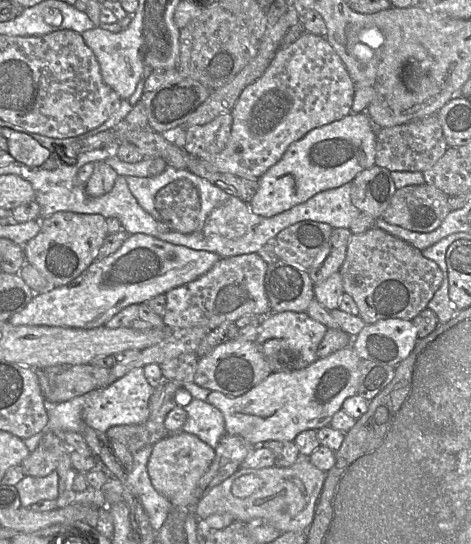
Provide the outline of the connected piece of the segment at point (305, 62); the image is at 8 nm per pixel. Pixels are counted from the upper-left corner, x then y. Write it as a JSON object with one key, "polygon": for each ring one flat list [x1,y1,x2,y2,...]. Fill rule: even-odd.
{"polygon":[[305,32,293,43,279,47,265,72,242,91,231,110,232,128,226,147,211,157,197,158,220,172,259,179,282,158,292,143,317,127,349,115,354,94,355,83,327,38]]}

